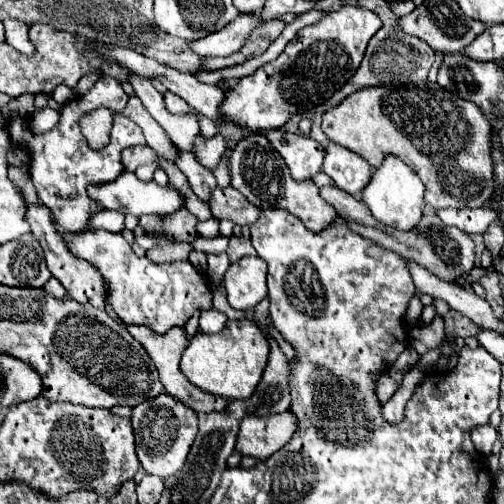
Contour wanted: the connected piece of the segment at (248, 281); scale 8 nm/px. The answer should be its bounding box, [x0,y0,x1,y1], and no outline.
[224,257,268,309]

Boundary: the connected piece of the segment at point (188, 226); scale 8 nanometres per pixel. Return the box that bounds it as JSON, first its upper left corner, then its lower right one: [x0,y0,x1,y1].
[138,207,200,263]

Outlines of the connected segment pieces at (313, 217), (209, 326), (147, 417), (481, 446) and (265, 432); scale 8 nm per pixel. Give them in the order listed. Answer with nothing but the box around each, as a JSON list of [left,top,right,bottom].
[[228,133,336,231],[198,309,226,333],[132,393,198,479],[472,425,498,455],[236,411,296,461]]

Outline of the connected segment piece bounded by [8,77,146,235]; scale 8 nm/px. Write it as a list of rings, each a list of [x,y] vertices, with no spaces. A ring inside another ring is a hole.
[[[100,77],[96,81],[96,85],[86,95],[74,97],[70,103],[64,105],[58,125],[44,135],[34,137],[28,131],[28,123],[22,123],[20,119],[10,121],[8,131],[10,131],[12,143],[28,147],[28,151],[32,155],[30,177],[32,177],[32,183],[38,191],[38,197],[52,211],[56,223],[62,227],[62,231],[66,235],[86,231],[88,229],[88,217],[94,211],[100,211],[100,207],[96,203],[90,203],[90,199],[86,195],[86,185],[114,181],[122,173],[122,163],[120,163],[122,149],[134,147],[134,145],[146,145],[142,129],[132,119],[128,119],[124,115],[126,103],[128,103],[128,95],[124,93],[124,89],[120,87],[118,81],[110,79],[110,77]],[[100,107],[112,111],[114,123],[112,123],[110,143],[104,149],[94,151],[94,149],[88,147],[88,141],[82,135],[78,121],[84,115],[88,115],[88,113],[92,113],[94,109],[100,109]]]

